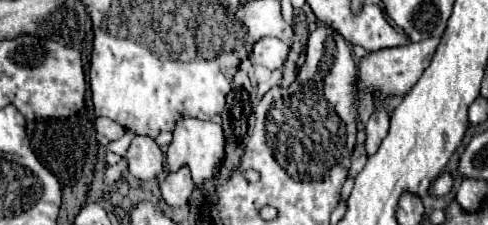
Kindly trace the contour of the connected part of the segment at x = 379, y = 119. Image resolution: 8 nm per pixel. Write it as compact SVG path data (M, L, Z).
M379 103L379 107L371 115L369 123L365 125L365 133L367 133L365 153L367 153L367 157L371 157L379 149L379 145L381 145L383 137L387 135L387 131L389 131L389 115L385 111L385 105Z

